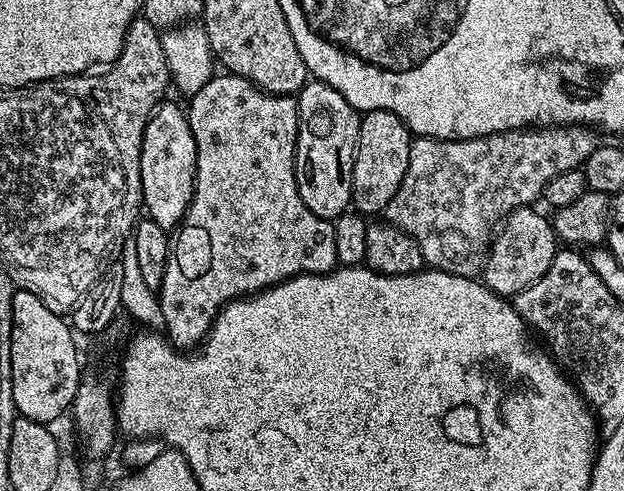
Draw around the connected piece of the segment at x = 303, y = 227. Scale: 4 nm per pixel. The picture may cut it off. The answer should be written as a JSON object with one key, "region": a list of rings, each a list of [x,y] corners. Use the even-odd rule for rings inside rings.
{"region":[[[214,74],[195,95],[188,97],[187,115],[191,126],[191,134],[195,134],[197,177],[195,178],[193,197],[189,203],[187,214],[181,219],[181,223],[172,237],[169,260],[165,263],[165,273],[159,289],[163,332],[169,343],[179,350],[196,349],[209,335],[213,323],[217,321],[217,315],[220,314],[222,308],[232,300],[240,300],[243,296],[263,292],[267,288],[273,288],[285,280],[291,279],[293,276],[331,272],[338,267],[337,255],[335,254],[335,230],[332,223],[311,214],[311,210],[307,210],[307,202],[303,202],[303,198],[299,198],[299,186],[297,185],[296,99],[289,94],[278,95],[276,92],[266,92],[265,89],[258,88],[252,81],[243,76]]]}

